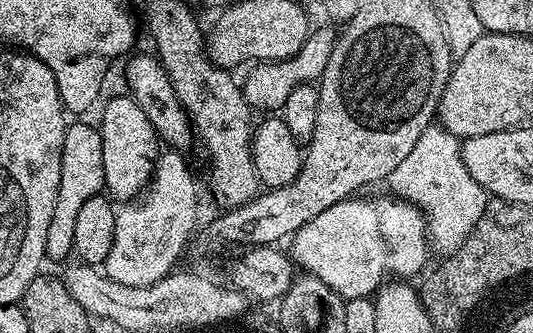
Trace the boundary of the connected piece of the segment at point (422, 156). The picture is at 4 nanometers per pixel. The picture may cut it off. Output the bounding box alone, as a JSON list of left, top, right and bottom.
[387,123,486,254]

